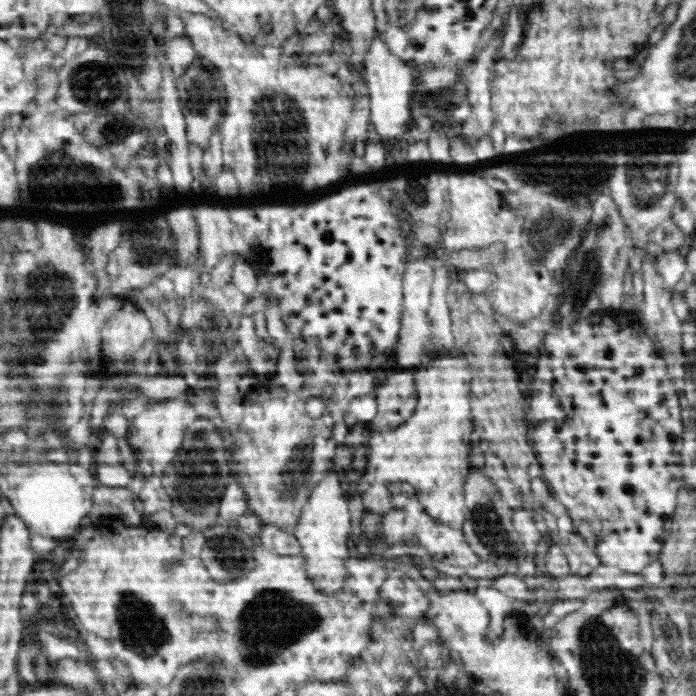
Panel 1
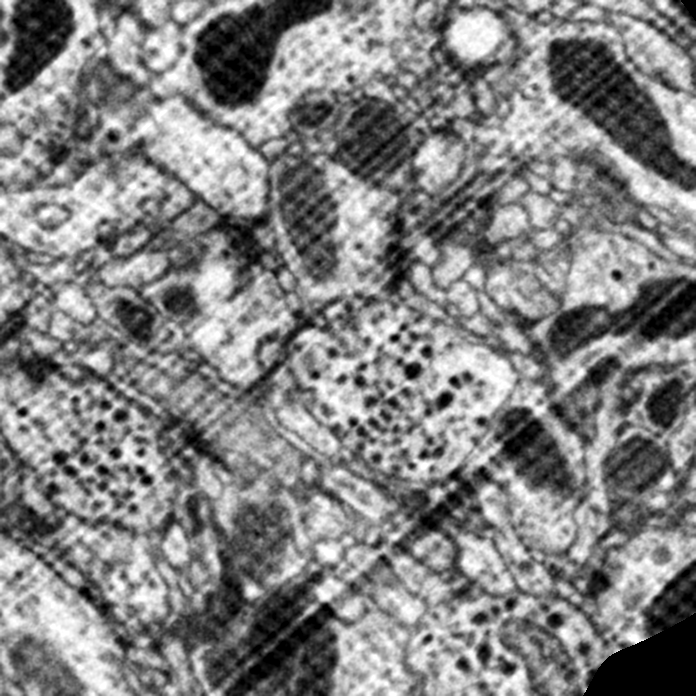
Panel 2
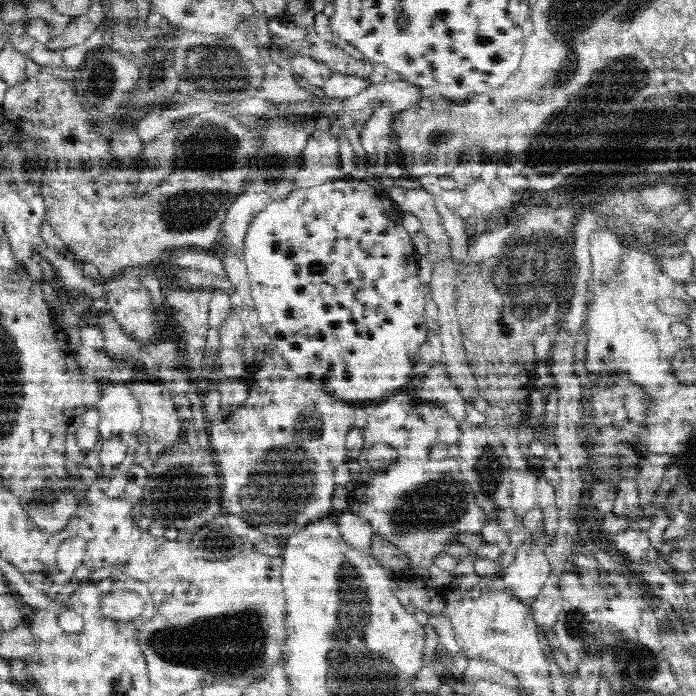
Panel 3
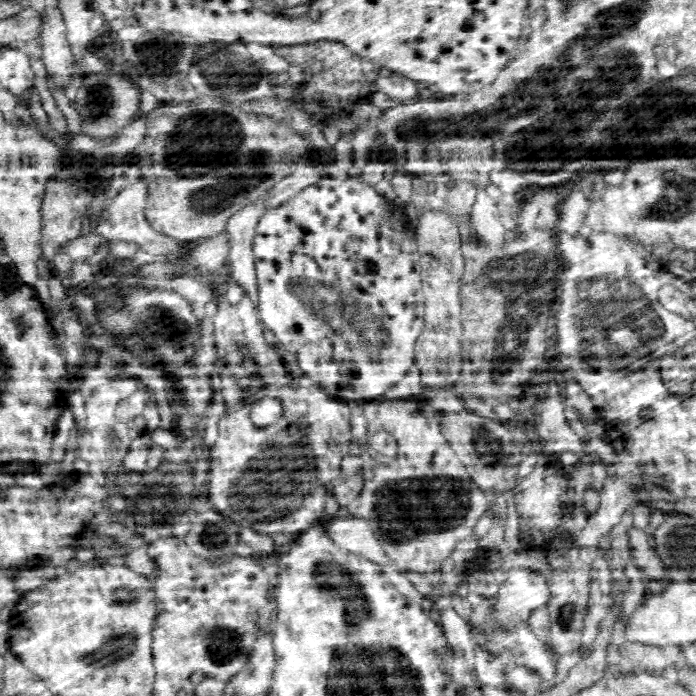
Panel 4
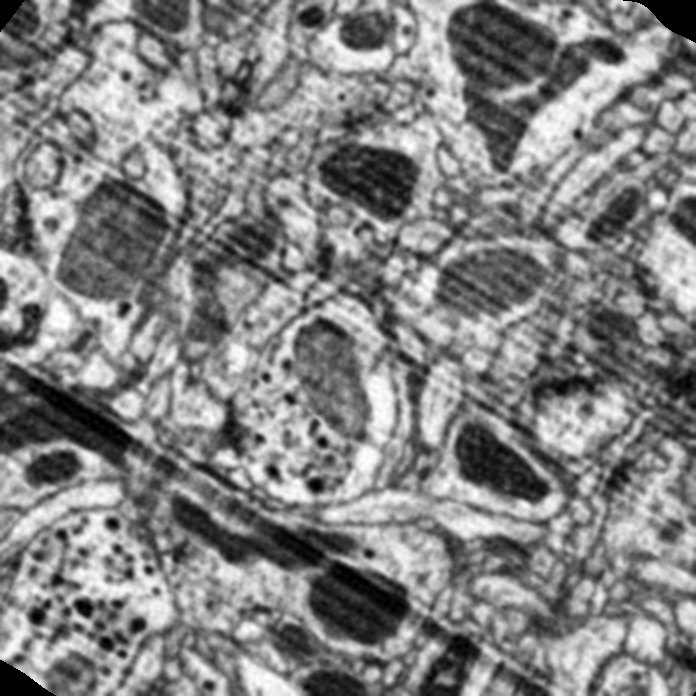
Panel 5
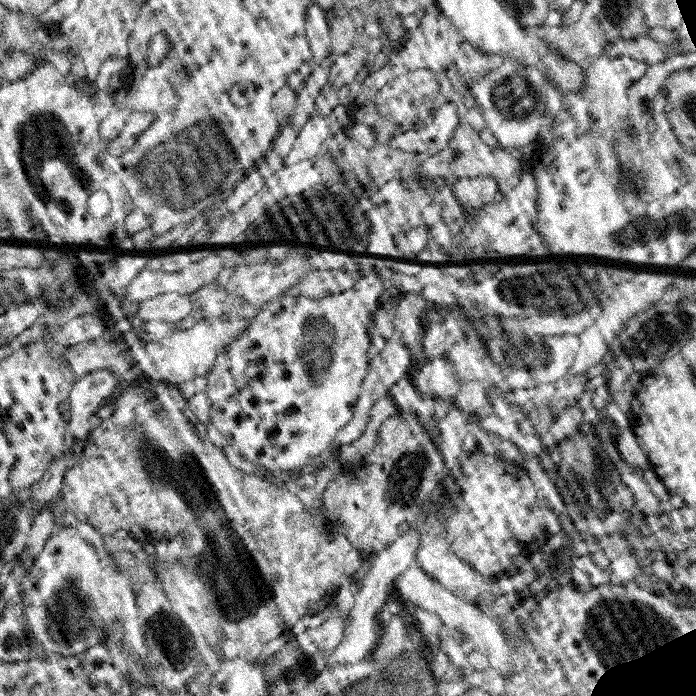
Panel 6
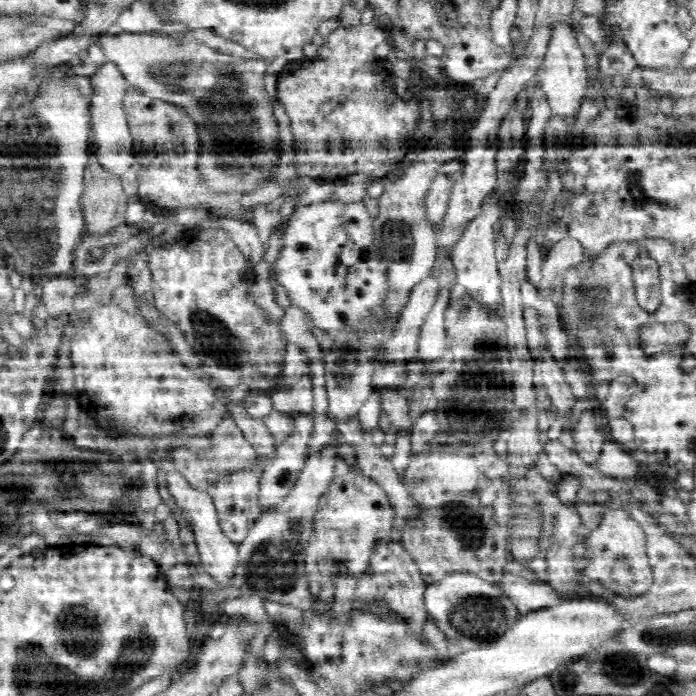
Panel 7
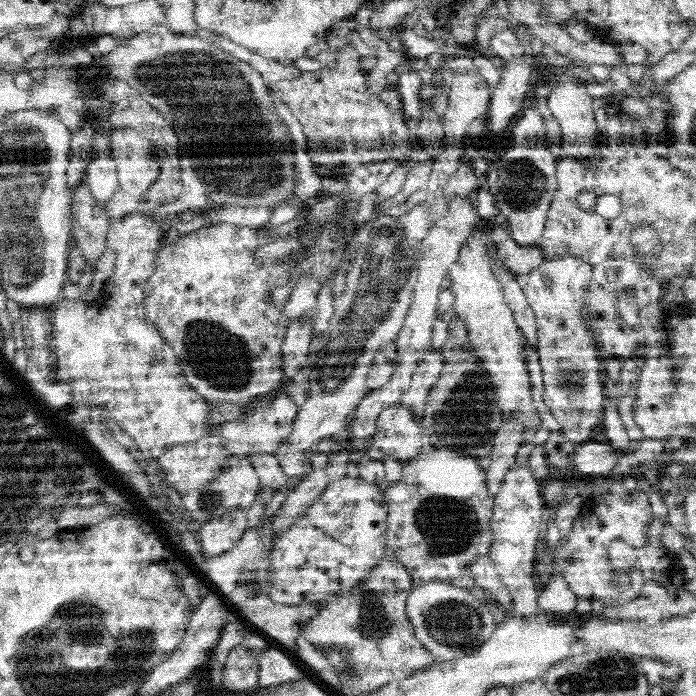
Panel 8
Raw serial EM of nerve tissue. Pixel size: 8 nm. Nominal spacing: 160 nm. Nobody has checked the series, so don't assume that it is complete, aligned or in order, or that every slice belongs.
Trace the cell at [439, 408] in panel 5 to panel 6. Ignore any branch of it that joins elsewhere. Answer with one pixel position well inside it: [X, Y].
[439, 376]

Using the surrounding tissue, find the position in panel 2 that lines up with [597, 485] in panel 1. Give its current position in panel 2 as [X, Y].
[63, 398]

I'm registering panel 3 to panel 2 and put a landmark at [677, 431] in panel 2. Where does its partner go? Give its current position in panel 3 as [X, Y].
[151, 72]

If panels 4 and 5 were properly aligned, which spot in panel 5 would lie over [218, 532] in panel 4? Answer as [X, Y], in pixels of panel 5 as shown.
[556, 262]

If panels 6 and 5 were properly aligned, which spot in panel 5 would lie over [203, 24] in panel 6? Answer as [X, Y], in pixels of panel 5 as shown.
[66, 125]

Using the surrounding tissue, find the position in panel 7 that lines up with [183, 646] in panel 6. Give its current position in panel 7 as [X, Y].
[167, 55]

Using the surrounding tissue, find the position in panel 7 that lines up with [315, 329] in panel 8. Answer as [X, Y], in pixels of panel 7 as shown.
[323, 322]

